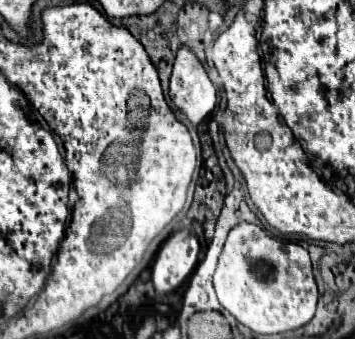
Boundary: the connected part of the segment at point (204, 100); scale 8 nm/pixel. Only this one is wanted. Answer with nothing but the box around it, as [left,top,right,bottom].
[169,46,217,126]

